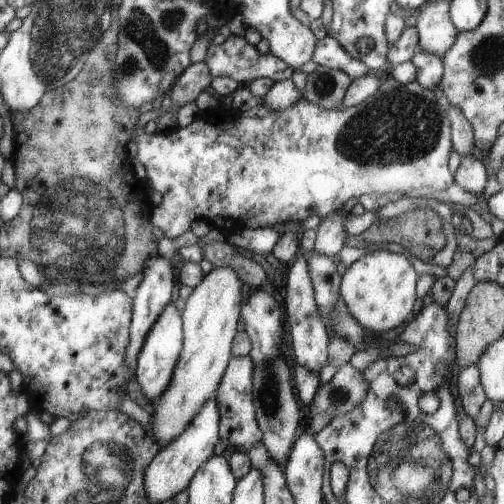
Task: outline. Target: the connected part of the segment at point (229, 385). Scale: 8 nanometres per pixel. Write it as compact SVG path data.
M250 355L242 357L232 357L227 370L224 373L219 388L215 391L216 402L220 409L220 439L226 445L235 446L248 450L254 444L263 440L263 431L259 426L258 415L255 411L255 397L252 390L254 362Z

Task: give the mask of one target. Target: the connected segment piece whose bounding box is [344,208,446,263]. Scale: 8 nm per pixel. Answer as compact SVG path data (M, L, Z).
M431 208L408 210L408 212L394 218L376 219L375 222L359 236L348 233L348 238L346 238L344 244L345 246L352 246L354 248L366 248L367 246L372 246L372 244L384 244L384 242L397 242L420 260L425 263L429 262L446 246L446 236L444 235L442 218Z

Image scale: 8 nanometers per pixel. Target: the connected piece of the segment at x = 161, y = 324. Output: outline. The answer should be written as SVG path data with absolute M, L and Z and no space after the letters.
M174 302L166 304L166 308L162 310L162 314L158 316L158 320L152 324L152 328L146 334L146 340L140 348L138 360L136 362L135 380L140 384L143 398L147 400L147 409L151 410L151 405L160 394L164 394L164 390L168 389L168 384L172 381L172 372L179 362L182 348L182 318L180 312L176 310Z

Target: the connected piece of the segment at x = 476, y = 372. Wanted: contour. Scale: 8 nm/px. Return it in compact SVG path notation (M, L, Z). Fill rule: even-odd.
M477 364L460 369L457 379L458 396L462 400L464 410L470 418L480 415L480 407L486 402L487 396L480 382L480 368Z

